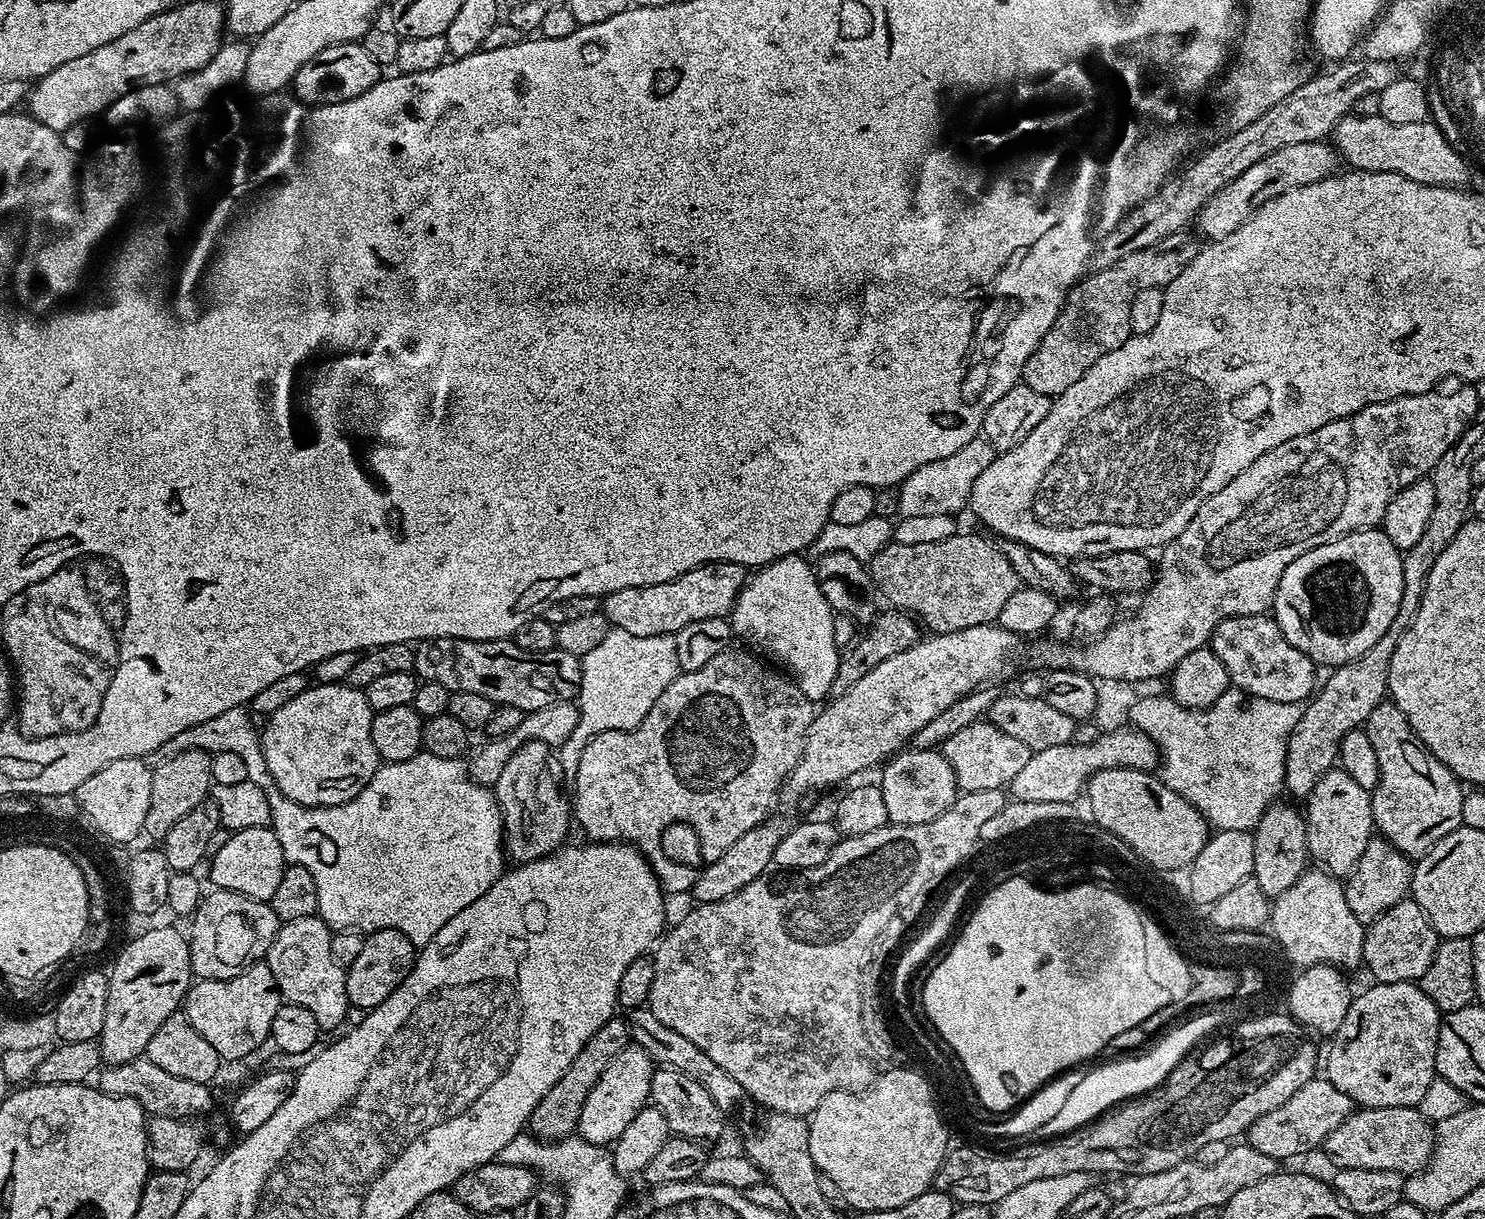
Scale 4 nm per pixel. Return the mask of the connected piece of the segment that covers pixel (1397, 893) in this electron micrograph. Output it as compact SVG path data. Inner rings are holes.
M1383 838L1369 840L1366 850L1362 850L1362 858L1358 858L1356 868L1346 878L1344 893L1354 918L1367 926L1377 920L1390 906L1402 902L1412 891L1413 861L1403 856L1393 844Z

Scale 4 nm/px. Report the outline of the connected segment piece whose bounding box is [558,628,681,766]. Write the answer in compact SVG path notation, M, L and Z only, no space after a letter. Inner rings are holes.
M612 628L606 638L602 638L602 643L581 659L580 669L578 726L574 726L574 734L558 748L560 759L572 766L579 762L582 750L594 736L606 730L639 726L650 706L658 702L658 694L662 694L662 690L681 673L675 635L638 638L617 628Z

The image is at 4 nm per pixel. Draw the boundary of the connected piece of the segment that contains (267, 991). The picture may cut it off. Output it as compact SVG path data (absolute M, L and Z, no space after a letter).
M267 962L251 964L242 974L229 980L196 980L184 995L182 1011L188 1020L214 1046L221 1061L244 1060L256 1052L272 1035L274 1014L278 1014L282 997L270 974Z

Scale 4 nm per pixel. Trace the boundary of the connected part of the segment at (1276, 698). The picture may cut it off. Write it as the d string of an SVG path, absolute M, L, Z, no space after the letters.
M1271 615L1262 616L1231 616L1222 622L1212 632L1210 650L1216 659L1222 662L1226 670L1231 687L1247 692L1249 696L1270 698L1270 702L1294 702L1295 704L1307 701L1317 691L1316 680L1317 665L1302 650L1290 646Z

